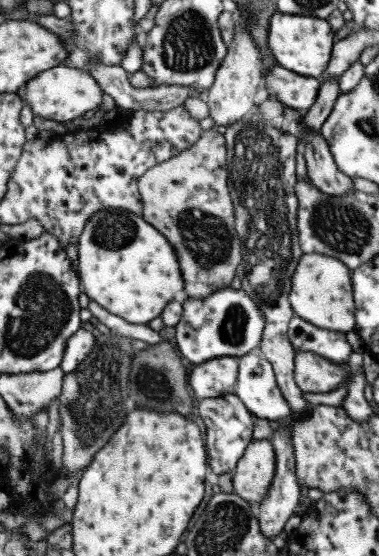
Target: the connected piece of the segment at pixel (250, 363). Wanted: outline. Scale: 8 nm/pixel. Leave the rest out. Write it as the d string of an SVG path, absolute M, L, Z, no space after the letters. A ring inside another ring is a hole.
M259 351L247 352L238 361L238 374L234 393L252 417L266 419L270 423L276 422L277 419L283 419L283 417L291 417L291 410L287 406L287 401L283 400L273 374L271 364Z

